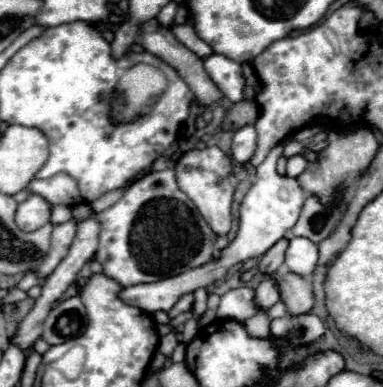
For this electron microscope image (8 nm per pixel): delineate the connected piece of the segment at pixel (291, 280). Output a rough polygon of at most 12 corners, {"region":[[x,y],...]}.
{"region":[[274,273],[288,315],[312,309],[312,283],[296,273]]}

